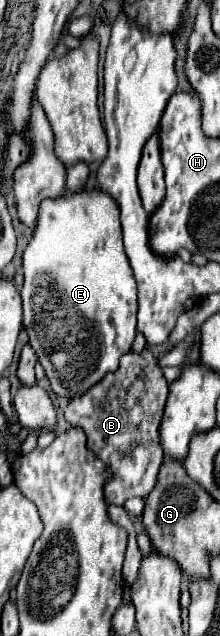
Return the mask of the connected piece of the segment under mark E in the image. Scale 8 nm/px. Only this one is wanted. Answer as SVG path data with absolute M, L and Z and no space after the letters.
M79 191L69 197L43 201L37 229L23 253L23 273L23 325L29 333L29 345L45 367L51 389L59 397L79 397L119 367L121 355L131 351L137 332L137 283L123 253L119 207L115 201L101 191Z

